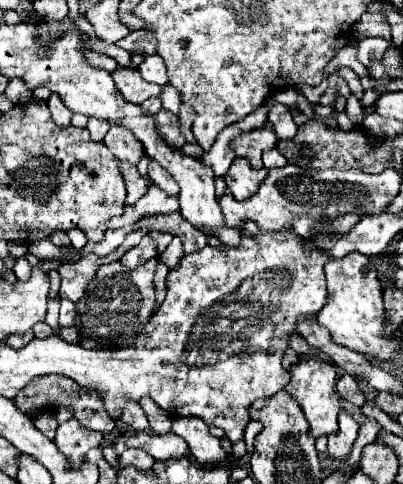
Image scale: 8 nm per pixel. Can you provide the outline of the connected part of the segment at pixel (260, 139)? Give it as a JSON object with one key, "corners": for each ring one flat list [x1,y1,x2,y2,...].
{"corners":[[267,121,261,129,255,129,251,133,241,135,237,141,233,141,233,149,237,151,237,157,245,157,251,161,253,169,261,169,261,153,267,149,273,149,277,145,277,135,275,129,271,125,271,121]]}

